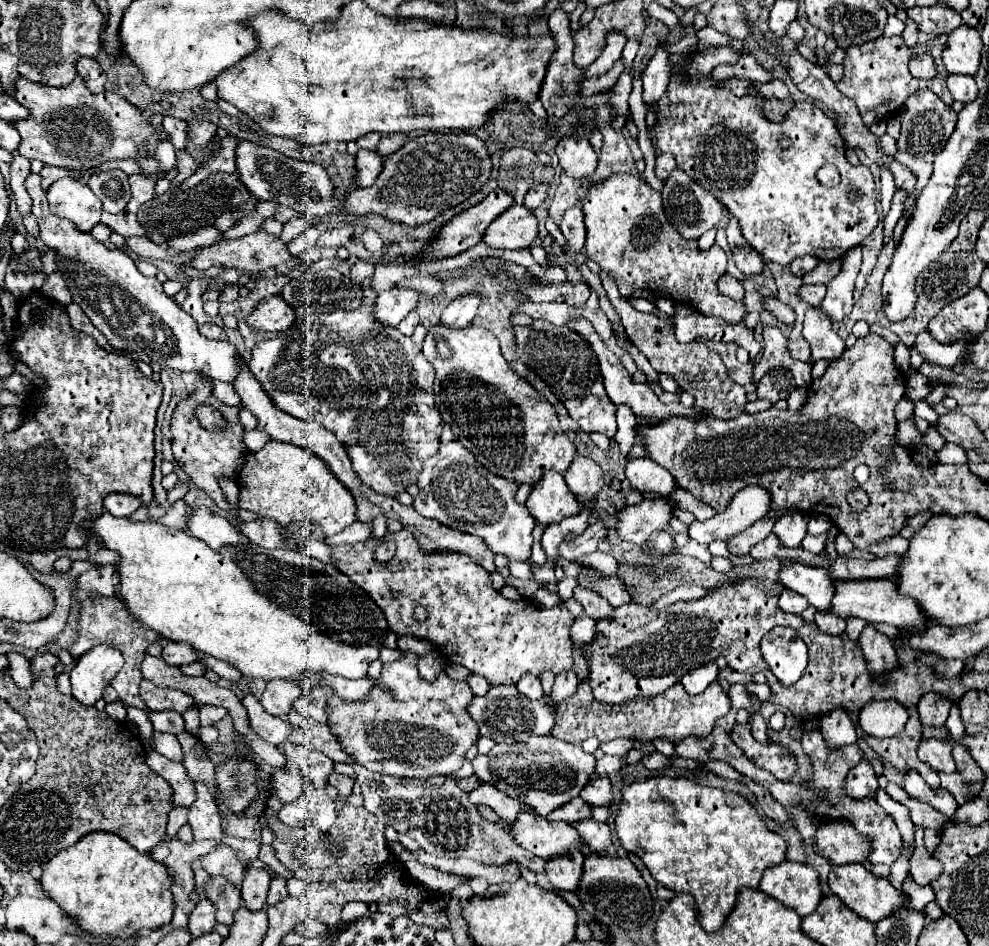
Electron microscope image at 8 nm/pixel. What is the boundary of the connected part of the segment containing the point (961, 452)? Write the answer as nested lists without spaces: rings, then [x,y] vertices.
[[[952,442],[946,443],[944,454],[936,454],[938,461],[942,464],[966,464],[968,459],[965,450]]]

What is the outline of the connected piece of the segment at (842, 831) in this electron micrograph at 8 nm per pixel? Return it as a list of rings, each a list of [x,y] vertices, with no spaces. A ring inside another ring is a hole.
[[[831,820],[819,824],[813,836],[813,850],[833,864],[863,864],[869,854],[869,844],[845,820]]]

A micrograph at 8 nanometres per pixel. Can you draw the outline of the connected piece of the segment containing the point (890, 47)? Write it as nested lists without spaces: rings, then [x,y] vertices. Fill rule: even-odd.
[[[941,34],[941,36],[937,36],[937,38],[933,38],[933,40],[925,42],[925,44],[917,44],[915,48],[905,46],[901,36],[891,36],[891,38],[881,36],[881,38],[877,38],[877,40],[869,42],[869,44],[847,48],[845,50],[845,60],[843,60],[845,72],[843,72],[843,80],[837,82],[837,88],[845,96],[853,98],[853,102],[857,104],[857,108],[859,108],[859,112],[863,116],[863,122],[867,126],[871,126],[875,120],[885,118],[887,114],[891,114],[891,118],[897,116],[901,106],[905,104],[907,96],[911,96],[913,92],[919,92],[921,88],[931,88],[945,104],[953,104],[953,98],[951,98],[949,90],[947,90],[949,72],[945,70],[945,64],[941,60],[941,52],[943,52],[945,44],[947,44],[947,34]],[[915,52],[929,52],[935,58],[935,64],[939,68],[937,78],[933,78],[933,80],[917,80],[917,78],[911,76],[907,64],[909,64],[909,60],[911,60],[911,56]]]

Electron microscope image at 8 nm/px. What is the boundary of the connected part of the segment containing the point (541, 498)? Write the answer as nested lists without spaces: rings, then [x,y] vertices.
[[[545,472],[545,476],[533,484],[525,506],[529,508],[535,522],[543,526],[567,516],[575,516],[585,508],[585,504],[579,504],[577,498],[569,492],[565,478],[559,472]]]

